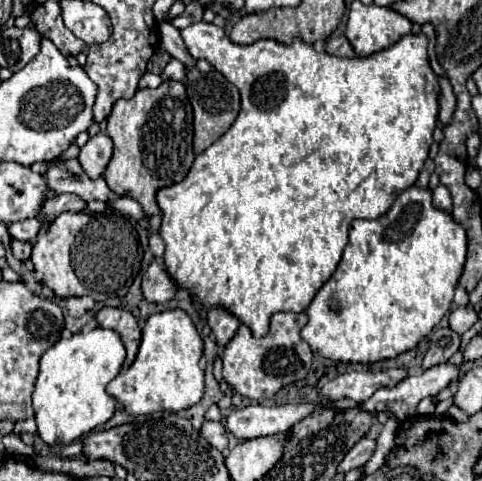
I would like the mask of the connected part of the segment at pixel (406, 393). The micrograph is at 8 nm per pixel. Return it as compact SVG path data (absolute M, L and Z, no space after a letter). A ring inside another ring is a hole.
M440 363L438 367L430 367L430 371L408 375L394 387L378 389L370 399L358 403L358 407L372 415L380 411L394 413L398 419L404 421L416 415L416 405L424 397L434 397L438 391L446 389L448 383L458 377L460 377L460 367L450 363Z

